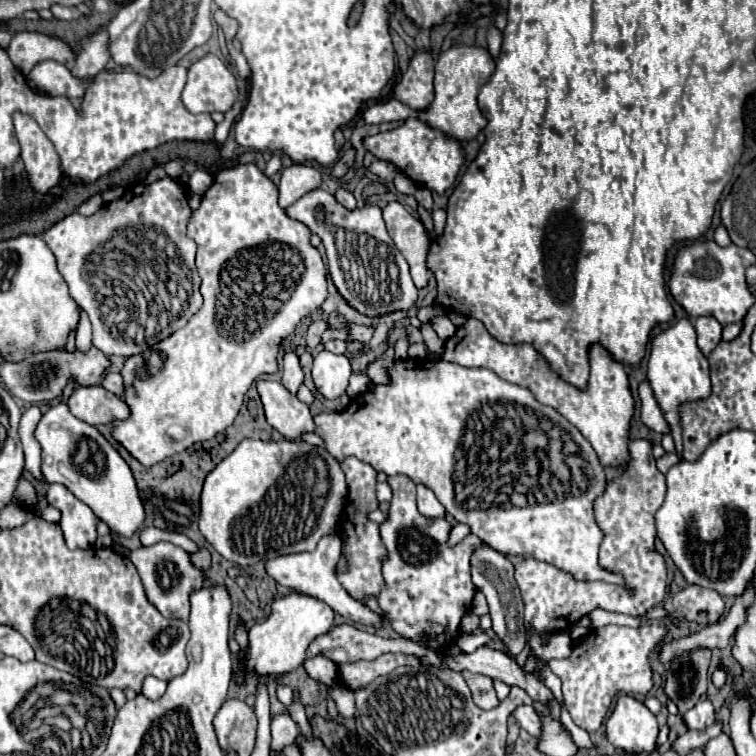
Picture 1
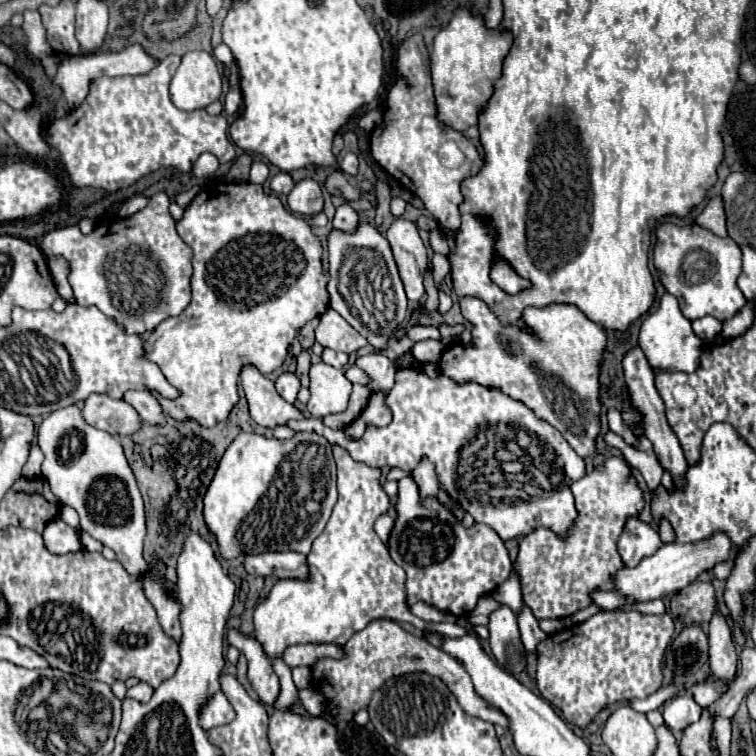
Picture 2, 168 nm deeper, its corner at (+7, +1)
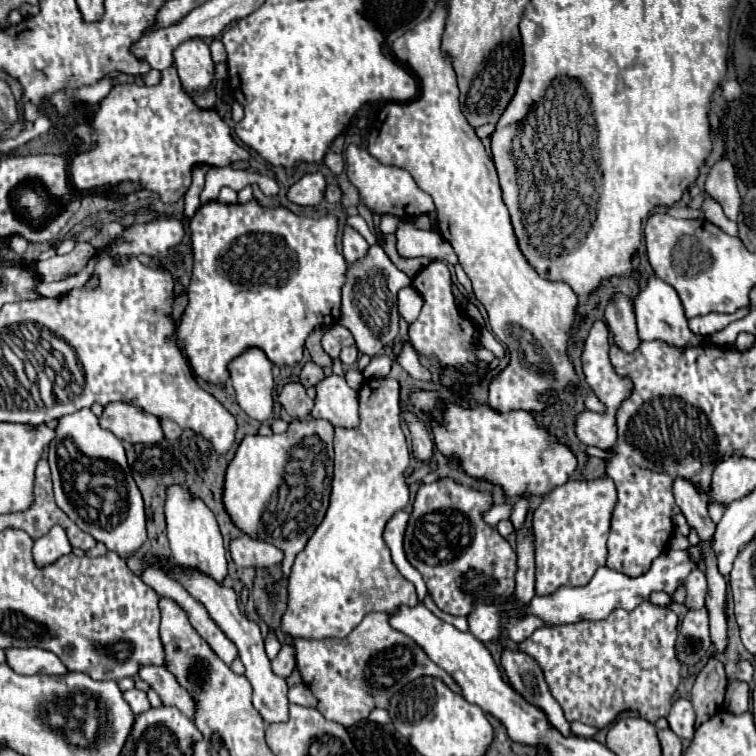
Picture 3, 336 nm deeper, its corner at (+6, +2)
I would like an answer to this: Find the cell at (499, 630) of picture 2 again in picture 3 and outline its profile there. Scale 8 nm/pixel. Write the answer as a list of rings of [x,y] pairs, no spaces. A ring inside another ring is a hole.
[[[503,647],[501,665],[503,665],[513,689],[517,689],[529,703],[541,707],[547,713],[553,727],[557,727],[563,735],[569,735],[571,727],[563,715],[563,709],[559,707],[559,703],[551,697],[551,693],[545,685],[545,679],[541,677],[541,667],[537,665],[537,661],[519,649]]]

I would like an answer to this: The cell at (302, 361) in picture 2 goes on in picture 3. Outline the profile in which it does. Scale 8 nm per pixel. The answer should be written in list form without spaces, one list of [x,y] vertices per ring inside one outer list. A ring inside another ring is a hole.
[[[307,361],[307,363],[303,365],[301,373],[299,373],[299,381],[303,383],[303,387],[311,387],[311,385],[315,385],[315,383],[319,383],[323,377],[325,377],[323,369],[321,369],[319,365],[315,365],[313,361]]]

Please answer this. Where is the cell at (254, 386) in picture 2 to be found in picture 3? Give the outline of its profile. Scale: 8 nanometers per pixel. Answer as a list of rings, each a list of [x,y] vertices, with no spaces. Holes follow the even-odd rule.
[[[249,349],[229,363],[231,383],[241,409],[259,423],[273,419],[273,373],[271,361],[261,349]]]

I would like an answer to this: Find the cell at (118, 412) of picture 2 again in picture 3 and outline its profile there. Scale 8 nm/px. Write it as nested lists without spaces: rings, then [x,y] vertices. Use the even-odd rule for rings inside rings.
[[[129,403],[105,405],[99,417],[99,425],[111,431],[121,441],[129,443],[153,443],[163,439],[159,419]]]

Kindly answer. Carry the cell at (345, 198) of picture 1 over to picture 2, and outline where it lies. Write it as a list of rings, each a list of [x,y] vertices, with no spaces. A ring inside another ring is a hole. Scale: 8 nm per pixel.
[[[342,204],[340,208],[336,208],[336,216],[334,216],[332,224],[340,232],[354,234],[358,228],[358,214],[350,208],[350,204]]]

